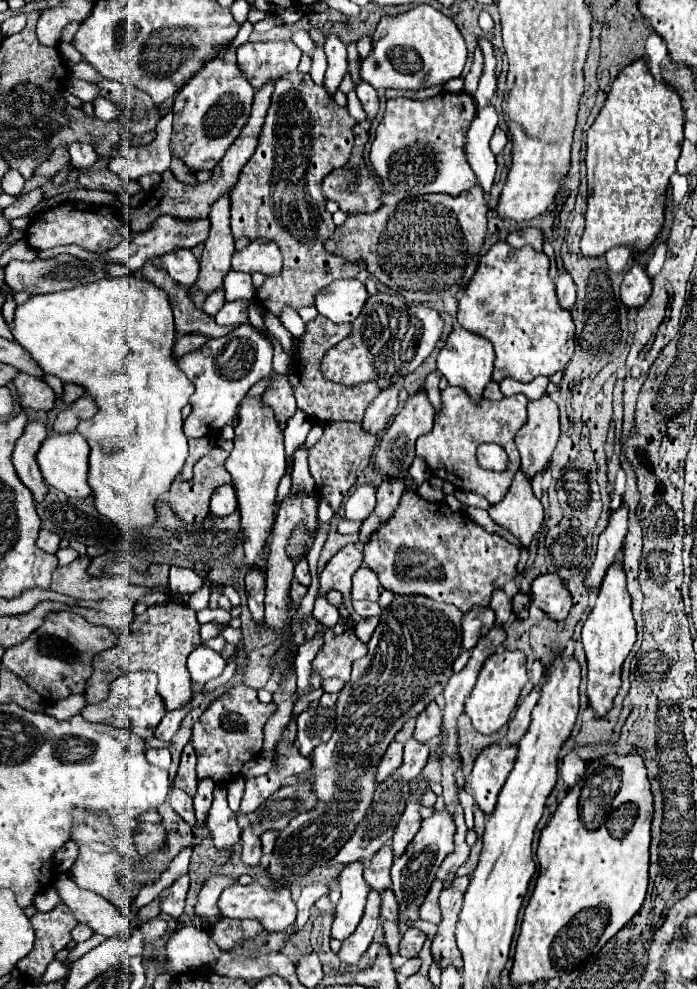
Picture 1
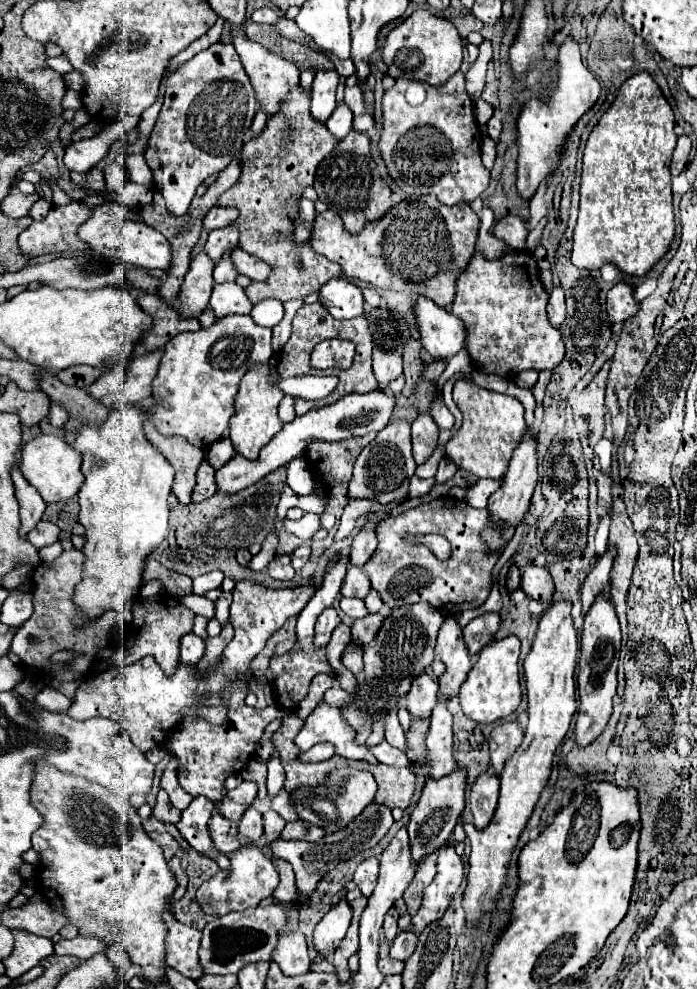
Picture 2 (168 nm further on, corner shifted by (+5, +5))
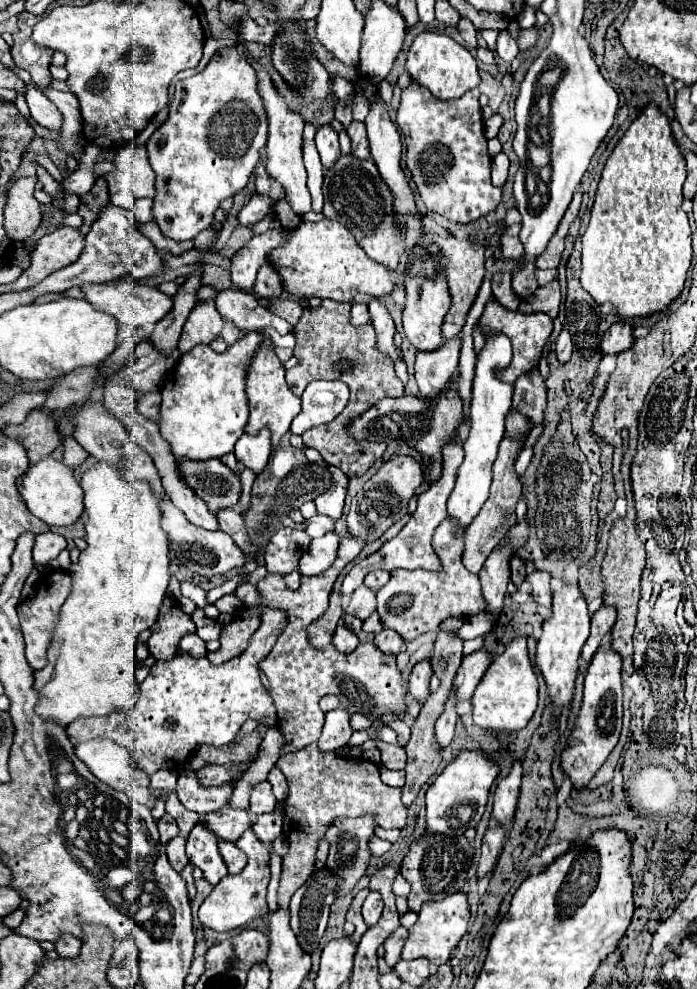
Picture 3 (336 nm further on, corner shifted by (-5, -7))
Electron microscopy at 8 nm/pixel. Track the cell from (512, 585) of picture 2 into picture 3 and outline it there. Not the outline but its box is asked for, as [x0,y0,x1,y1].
[510,555,526,585]

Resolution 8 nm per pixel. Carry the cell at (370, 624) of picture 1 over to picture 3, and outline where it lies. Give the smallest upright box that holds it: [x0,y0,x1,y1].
[374,629,406,655]

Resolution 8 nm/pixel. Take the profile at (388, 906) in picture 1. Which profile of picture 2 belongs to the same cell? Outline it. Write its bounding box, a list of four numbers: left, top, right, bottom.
[384,907,398,941]

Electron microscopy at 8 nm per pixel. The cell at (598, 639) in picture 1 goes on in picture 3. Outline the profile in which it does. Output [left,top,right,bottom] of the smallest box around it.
[560,647,622,791]

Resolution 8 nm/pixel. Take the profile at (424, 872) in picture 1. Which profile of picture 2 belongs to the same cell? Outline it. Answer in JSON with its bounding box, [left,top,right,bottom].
[408,771,466,867]

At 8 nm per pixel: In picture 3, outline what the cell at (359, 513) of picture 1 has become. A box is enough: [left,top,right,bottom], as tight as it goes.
[302,513,334,537]

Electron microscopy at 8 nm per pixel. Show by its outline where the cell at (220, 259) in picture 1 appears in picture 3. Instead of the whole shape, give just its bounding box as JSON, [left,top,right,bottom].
[178,303,224,355]

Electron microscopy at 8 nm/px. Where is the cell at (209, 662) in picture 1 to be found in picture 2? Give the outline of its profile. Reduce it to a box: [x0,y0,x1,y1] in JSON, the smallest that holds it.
[180,635,206,665]

